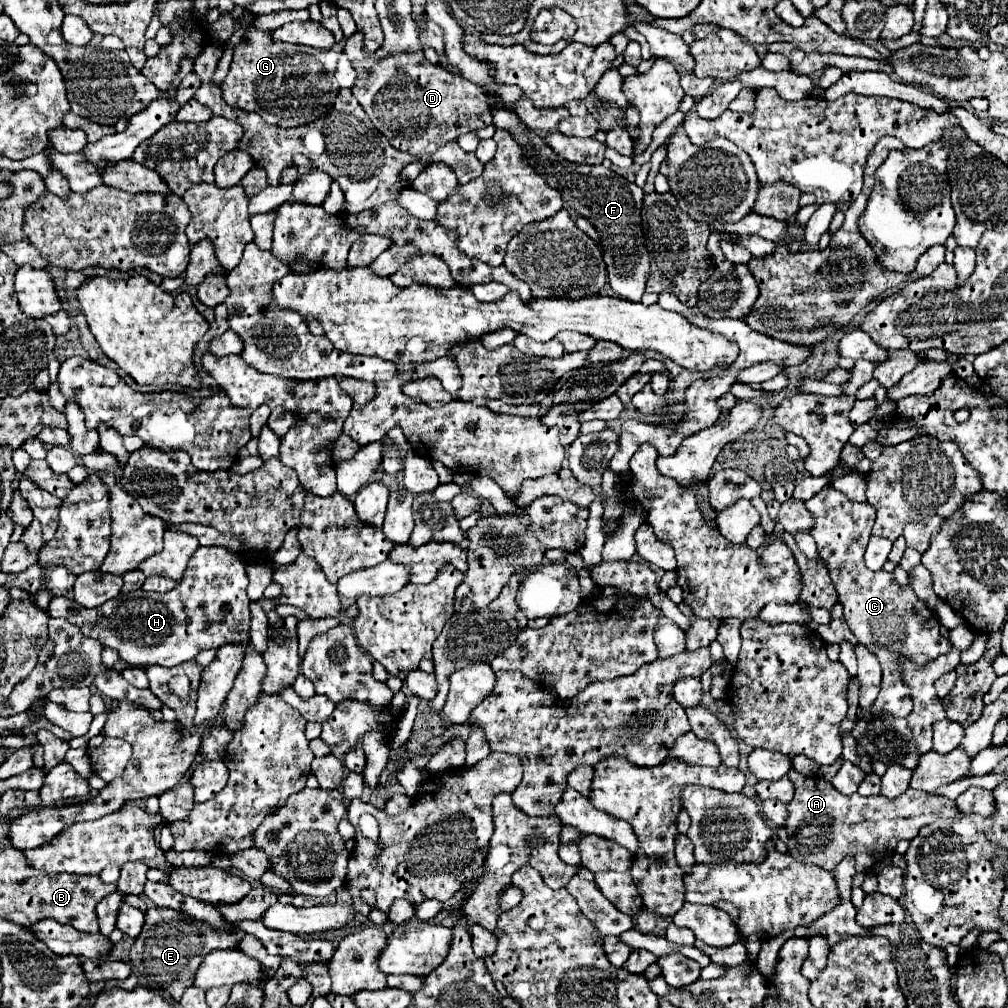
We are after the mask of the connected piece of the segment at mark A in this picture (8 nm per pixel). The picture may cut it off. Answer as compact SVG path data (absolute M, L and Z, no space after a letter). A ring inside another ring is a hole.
M794 769L788 773L788 777L796 787L796 795L788 803L788 853L796 861L812 863L826 871L832 871L848 853L856 855L856 871L868 871L872 865L870 853L894 849L902 839L912 841L924 825L930 825L942 817L956 817L960 813L956 811L956 801L916 789L908 789L898 799L888 799L884 795L860 797L858 793L842 795L832 787L832 783L820 777L806 777Z

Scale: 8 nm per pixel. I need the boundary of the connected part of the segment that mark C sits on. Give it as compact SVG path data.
M824 487L804 505L814 517L810 533L838 591L838 599L844 607L844 619L858 643L864 643L864 647L880 659L882 689L872 709L888 711L894 717L908 717L912 711L912 697L910 687L902 679L898 659L904 655L918 667L924 667L924 663L930 663L938 655L950 651L950 641L940 635L940 619L936 611L932 611L926 603L920 603L912 587L900 587L894 573L886 573L884 569L870 571L864 565L864 549L868 545L876 515L872 505L854 503L832 487Z

